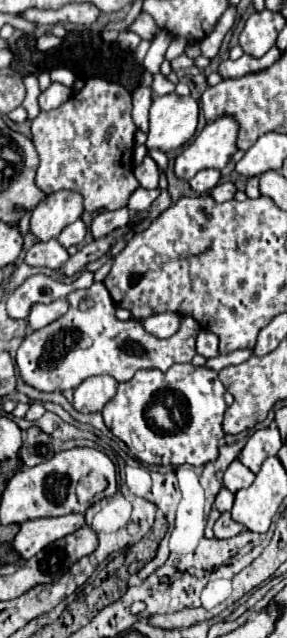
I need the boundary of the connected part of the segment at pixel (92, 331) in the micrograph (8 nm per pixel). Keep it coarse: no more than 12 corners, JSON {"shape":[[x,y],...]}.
{"shape":[[102,283],[74,291],[68,313],[26,335],[22,379],[76,389],[122,383],[196,355],[200,325],[172,337],[120,321]]}

